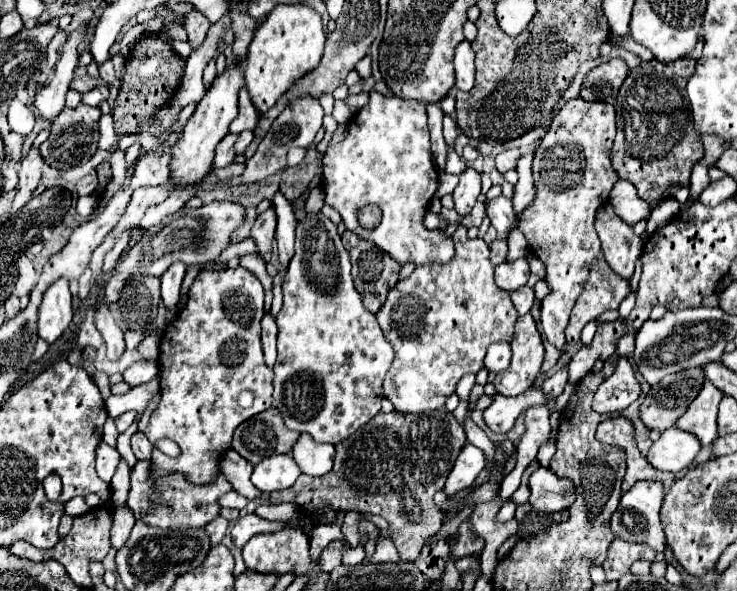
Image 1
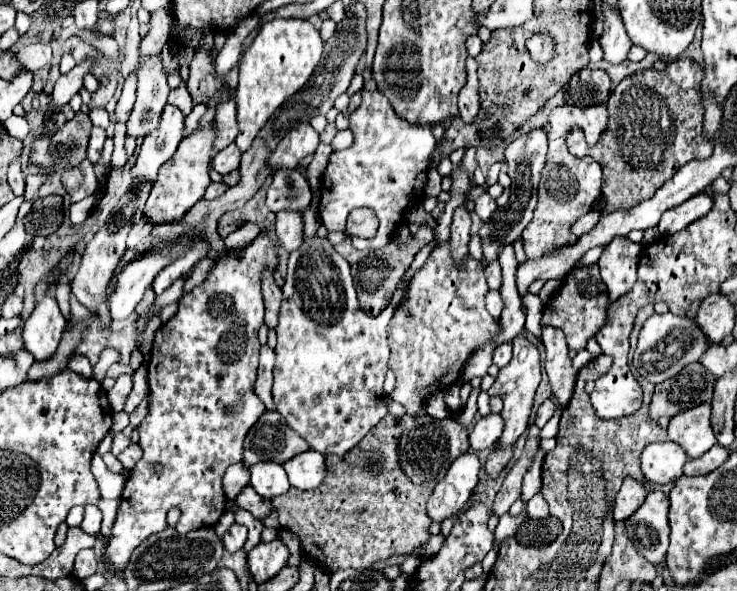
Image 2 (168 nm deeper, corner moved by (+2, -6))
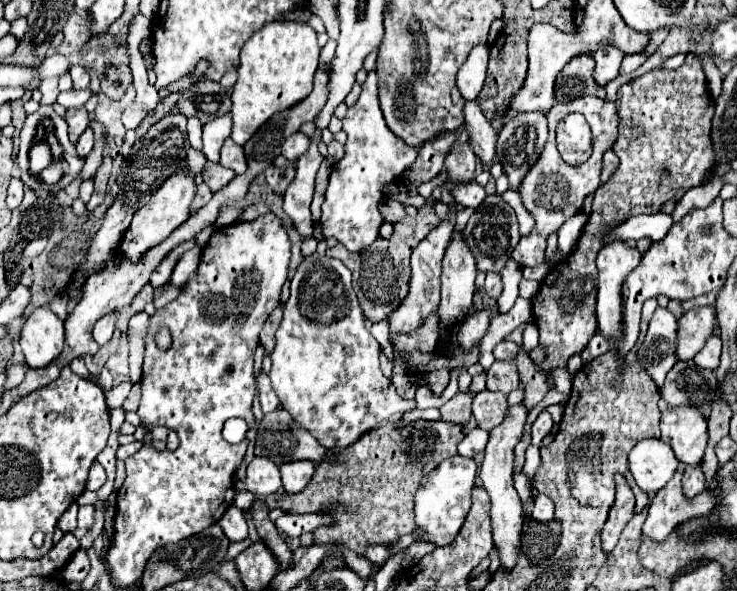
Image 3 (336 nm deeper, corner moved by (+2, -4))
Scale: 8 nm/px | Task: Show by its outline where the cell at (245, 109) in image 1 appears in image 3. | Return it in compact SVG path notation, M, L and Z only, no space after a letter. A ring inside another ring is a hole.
M223 115L217 117L213 121L209 121L203 127L203 153L207 157L207 161L219 163L219 149L223 145L223 141L231 135L231 115Z

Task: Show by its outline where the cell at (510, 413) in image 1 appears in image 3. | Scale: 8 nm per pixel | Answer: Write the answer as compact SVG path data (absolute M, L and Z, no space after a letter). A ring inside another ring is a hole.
M475 427L475 429L471 429L471 431L465 435L465 439L459 443L457 453L459 453L461 457L473 459L479 451L485 449L487 441L489 441L489 433L487 433L487 431L481 431L479 427Z

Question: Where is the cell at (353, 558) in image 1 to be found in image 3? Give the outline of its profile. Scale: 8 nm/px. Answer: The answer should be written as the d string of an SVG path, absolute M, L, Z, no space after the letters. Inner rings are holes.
M397 421L387 423L375 431L365 433L357 443L341 451L329 463L317 465L317 471L303 493L285 493L279 507L289 513L327 513L333 515L337 525L319 527L315 531L315 543L335 543L349 547L363 555L369 545L389 547L401 535L413 531L413 495L425 473L433 471L443 459L457 455L457 443L465 437L463 427L447 421L417 421L405 429L397 429Z

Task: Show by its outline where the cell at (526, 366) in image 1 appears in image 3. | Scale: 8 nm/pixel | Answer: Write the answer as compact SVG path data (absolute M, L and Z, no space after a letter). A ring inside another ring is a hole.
M521 405L511 407L509 419L501 423L501 427L495 427L491 431L487 449L485 449L485 461L479 469L481 485L489 493L491 499L491 529L493 529L493 545L499 553L499 563L505 573L509 573L517 565L517 555L521 547L521 527L523 527L523 511L521 501L517 499L517 491L513 487L513 447L517 439L521 439L521 431L527 419L527 409Z

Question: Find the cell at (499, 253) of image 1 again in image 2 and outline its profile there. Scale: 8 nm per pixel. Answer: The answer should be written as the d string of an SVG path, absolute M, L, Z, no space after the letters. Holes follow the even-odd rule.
M497 259L485 265L485 277L487 277L489 289L499 289L499 285L501 285L501 265L499 265Z

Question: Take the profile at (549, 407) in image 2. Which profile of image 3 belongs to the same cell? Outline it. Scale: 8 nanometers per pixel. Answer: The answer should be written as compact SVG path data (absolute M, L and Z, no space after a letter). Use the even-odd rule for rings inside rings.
M543 411L543 413L537 417L537 421L533 423L533 445L539 445L541 439L543 439L545 435L549 435L551 427L553 427L553 419L551 419L549 411Z

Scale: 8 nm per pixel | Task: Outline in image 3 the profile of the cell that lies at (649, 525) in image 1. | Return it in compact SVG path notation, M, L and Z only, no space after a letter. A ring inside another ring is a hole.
M683 469L677 471L673 479L651 499L643 533L653 541L663 541L681 521L708 515L717 503L710 491L703 491L690 500L685 499L681 495L681 477Z

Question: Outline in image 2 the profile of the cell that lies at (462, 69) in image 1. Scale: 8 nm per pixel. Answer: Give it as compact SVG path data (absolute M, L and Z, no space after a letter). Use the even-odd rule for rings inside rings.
M467 57L467 83L459 91L459 113L465 121L473 121L479 109L479 95L477 95L477 63L473 57Z

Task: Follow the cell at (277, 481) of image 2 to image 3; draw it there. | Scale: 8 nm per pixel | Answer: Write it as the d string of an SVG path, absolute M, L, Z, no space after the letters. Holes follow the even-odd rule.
M255 457L247 467L245 479L237 481L235 485L237 491L251 491L257 497L273 495L279 491L279 487L281 487L279 467L265 457Z

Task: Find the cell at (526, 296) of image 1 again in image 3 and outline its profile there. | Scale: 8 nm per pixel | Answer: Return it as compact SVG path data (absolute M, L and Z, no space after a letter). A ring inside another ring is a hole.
M509 259L509 263L505 265L505 269L501 271L501 279L503 284L503 291L501 297L497 299L499 311L507 313L514 305L516 299L519 297L519 281L521 281L521 267Z

